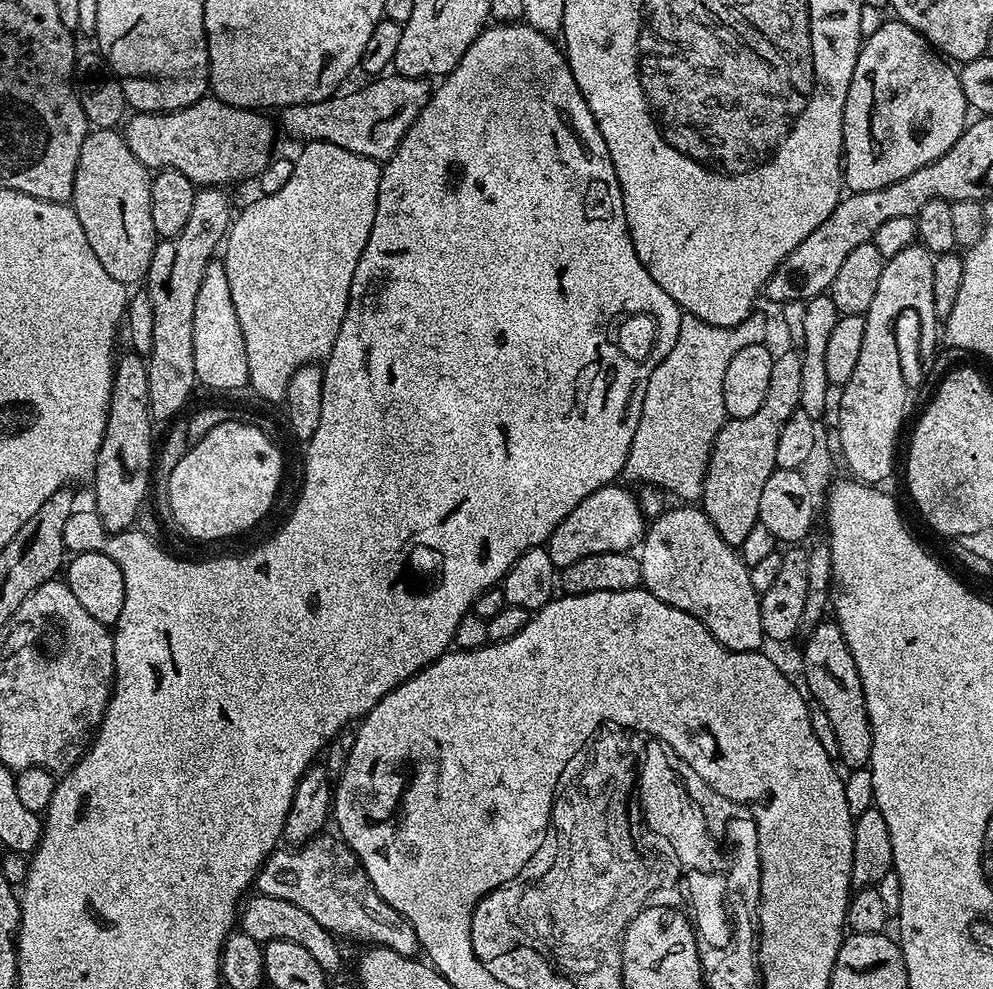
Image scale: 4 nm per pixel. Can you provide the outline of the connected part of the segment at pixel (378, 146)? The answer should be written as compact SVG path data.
M384 74L368 83L372 84L357 92L345 91L343 94L329 96L327 100L291 104L279 109L278 124L283 135L285 132L286 135L304 142L330 142L359 156L387 162L398 150L410 126L414 126L418 114L428 105L430 88L427 88L424 80L399 74Z

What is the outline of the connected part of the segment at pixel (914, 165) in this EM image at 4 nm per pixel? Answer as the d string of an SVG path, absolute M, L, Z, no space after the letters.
M895 18L885 19L878 26L878 30L874 30L874 34L867 36L861 43L858 62L854 66L854 74L850 82L850 90L846 94L846 106L844 107L844 150L842 153L843 187L849 193L882 190L886 186L900 181L901 178L906 178L906 174L914 174L914 170L918 170L922 166L942 158L942 154L950 151L954 146L954 142L958 142L958 138L964 133L969 120L970 109L966 102L966 94L962 92L959 71L945 57L941 56L919 32L915 32L909 24L904 24Z

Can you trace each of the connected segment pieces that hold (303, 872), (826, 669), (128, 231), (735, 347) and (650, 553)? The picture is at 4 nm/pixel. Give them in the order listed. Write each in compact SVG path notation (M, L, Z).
M321 834L315 836L313 840L307 840L305 844L299 846L280 846L276 851L268 855L264 859L264 865L260 868L260 873L257 874L254 881L254 888L261 896L273 896L274 898L282 898L286 902L294 902L294 906L302 906L302 910L306 910L306 914L311 914L327 932L331 932L337 938L345 936L348 940L361 940L364 946L375 946L378 948L389 948L394 954L402 954L403 956L416 956L421 951L420 943L418 942L418 934L414 934L414 926L410 926L410 922L406 922L406 918L402 914L398 914L398 910L394 910L394 906L390 906L376 891L372 888L372 883L368 881L366 870L360 864L360 859L350 850L350 846L340 839L339 835Z
M821 622L803 643L804 680L808 683L806 692L833 723L840 751L839 763L844 763L848 770L866 768L872 753L872 731L866 698L862 694L862 678L858 678L858 666L854 666L854 658L846 646L842 630L834 622Z
M98 128L89 131L82 142L82 154L78 154L78 170L74 174L74 190L70 201L72 209L78 214L78 222L82 222L82 230L86 233L86 242L90 242L90 250L110 278L118 278L126 286L136 286L145 279L150 270L150 262L154 258L154 250L158 237L154 230L154 221L150 218L150 186L152 176L150 170L138 158L134 158L134 150L124 140L119 131L110 128Z
M759 314L748 316L741 324L735 324L729 328L710 326L706 322L702 322L697 316L681 315L678 338L674 342L674 346L670 346L670 354L666 354L666 358L662 358L662 362L658 362L654 374L650 374L650 378L646 382L646 394L642 398L642 414L638 418L638 430L634 430L634 442L630 442L630 450L624 463L623 475L625 477L629 476L632 480L641 480L644 484L653 484L656 488L665 488L666 491L673 492L676 496L681 496L684 499L681 501L684 502L699 501L702 490L704 489L704 475L708 469L708 459L712 453L714 438L718 438L718 434L726 422L726 406L722 398L722 382L726 374L726 366L730 366L730 358L734 358L734 354L738 354L738 350L742 350L745 346L764 343L764 339L766 338L766 324L767 319L764 316L760 317Z
M680 506L684 508L672 508L664 512L656 521L647 525L642 537L642 543L638 548L638 559L642 566L642 584L648 589L654 598L666 602L670 607L678 610L686 610L722 646L726 646L735 652L754 652L763 649L766 637L762 630L762 614L760 613L761 593L750 586L750 574L748 565L744 563L739 551L733 545L725 542L722 534L714 530L714 522L710 522L708 515L700 506Z

